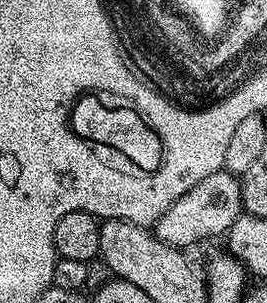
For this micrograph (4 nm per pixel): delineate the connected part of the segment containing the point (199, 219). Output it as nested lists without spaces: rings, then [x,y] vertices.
[[[222,168],[211,172],[191,192],[183,192],[179,200],[170,202],[167,212],[158,220],[155,233],[163,244],[186,248],[185,246],[197,246],[208,238],[217,238],[228,235],[231,224],[243,213],[241,204],[241,182],[238,175],[230,174]]]

